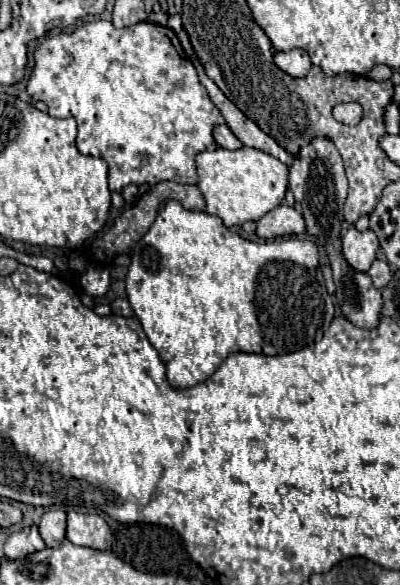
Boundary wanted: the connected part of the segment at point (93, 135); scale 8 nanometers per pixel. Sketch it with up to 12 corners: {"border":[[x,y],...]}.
{"border":[[169,27],[37,45],[27,93],[111,191],[197,183],[225,121]]}

